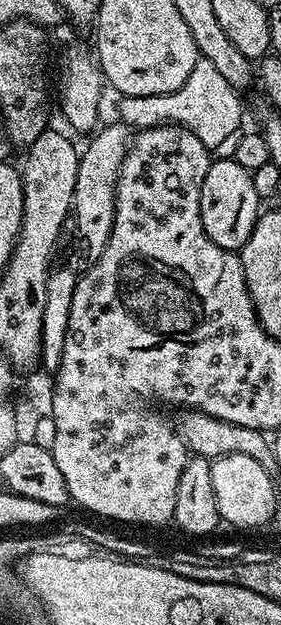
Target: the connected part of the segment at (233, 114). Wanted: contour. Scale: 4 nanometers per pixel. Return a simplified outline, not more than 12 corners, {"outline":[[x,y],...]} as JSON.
{"outline":[[200,59],[184,87],[122,97],[134,131],[182,125],[213,151],[241,126],[242,101]]}

